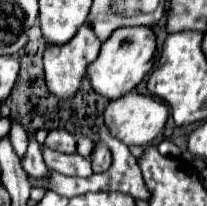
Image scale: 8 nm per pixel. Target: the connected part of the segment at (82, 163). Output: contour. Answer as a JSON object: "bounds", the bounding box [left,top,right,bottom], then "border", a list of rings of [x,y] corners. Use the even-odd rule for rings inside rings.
{"bounds":[41,144,93,178],"border":[[[41,144],[41,152],[45,156],[45,164],[49,170],[55,170],[65,176],[83,176],[83,178],[93,174],[89,158],[83,158],[79,154],[61,154],[57,150],[45,148],[45,144]]]}

